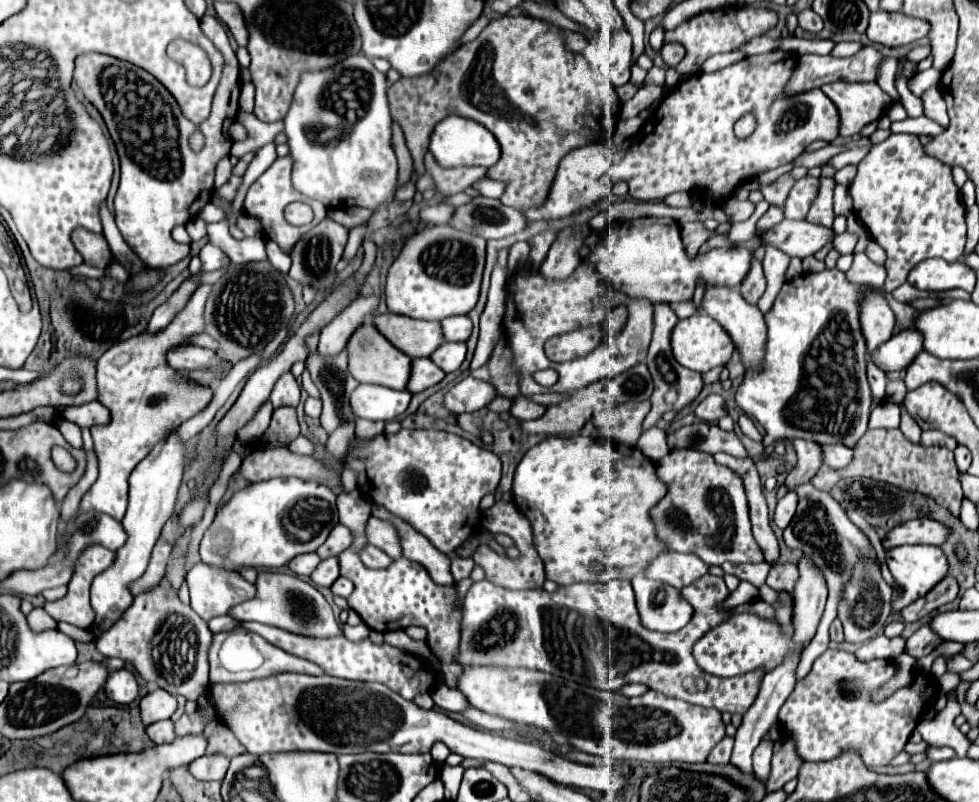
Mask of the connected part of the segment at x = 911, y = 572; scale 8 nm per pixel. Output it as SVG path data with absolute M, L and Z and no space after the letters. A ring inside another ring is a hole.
M903 545L903 547L893 547L885 555L885 563L899 585L899 591L893 591L893 613L899 613L903 607L913 603L915 599L923 597L929 593L947 573L949 573L949 561L941 547L935 545Z

